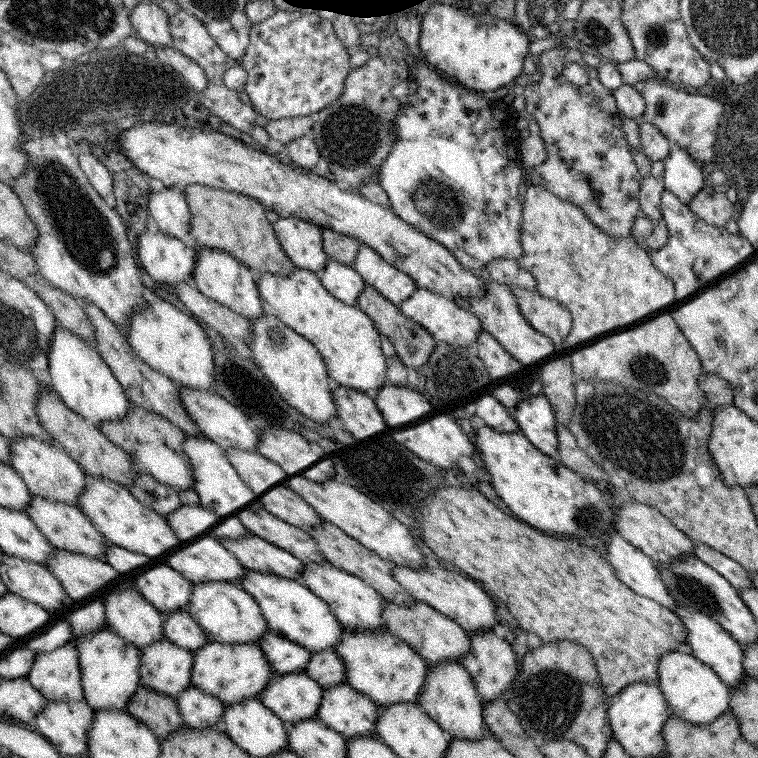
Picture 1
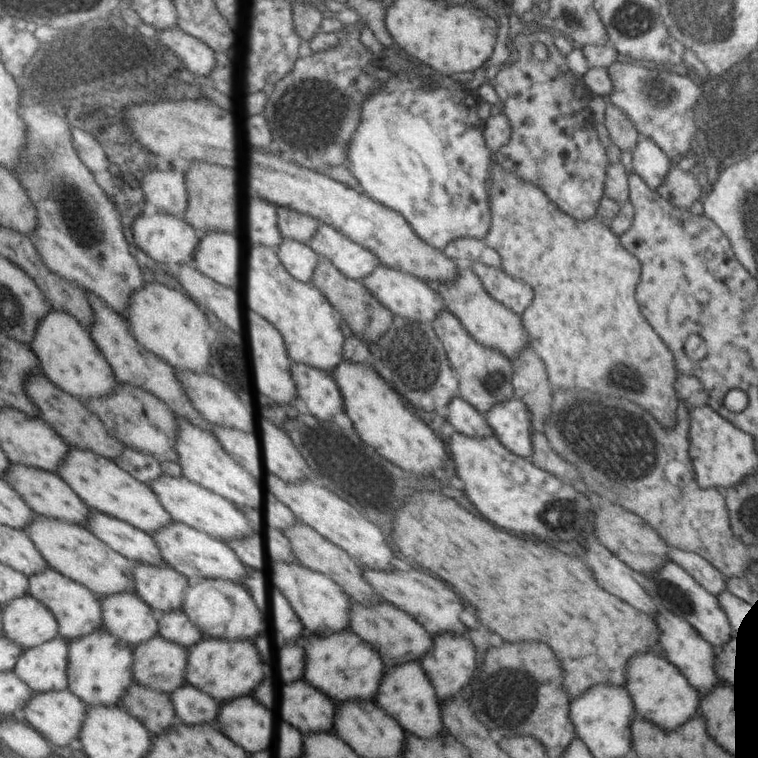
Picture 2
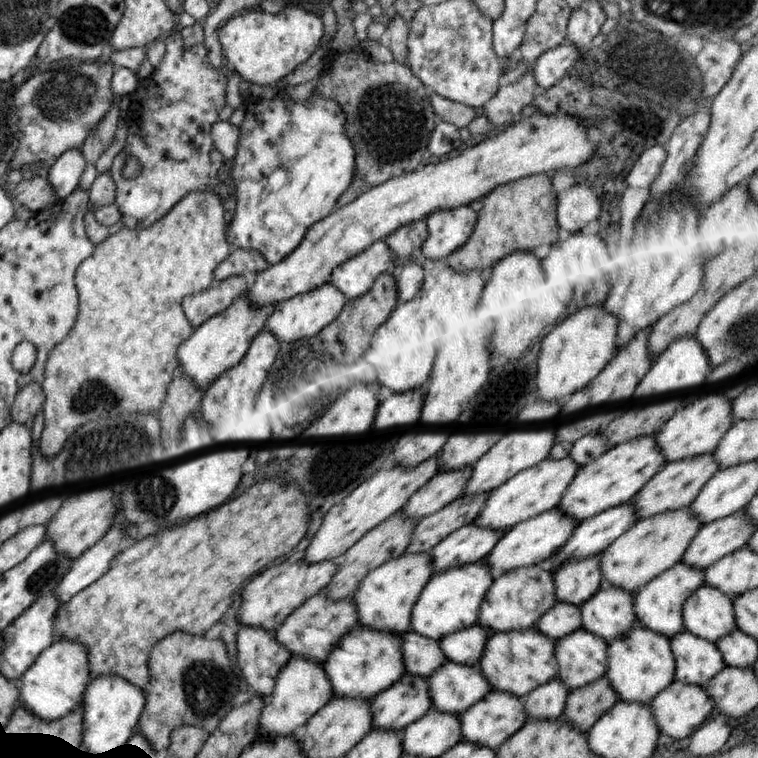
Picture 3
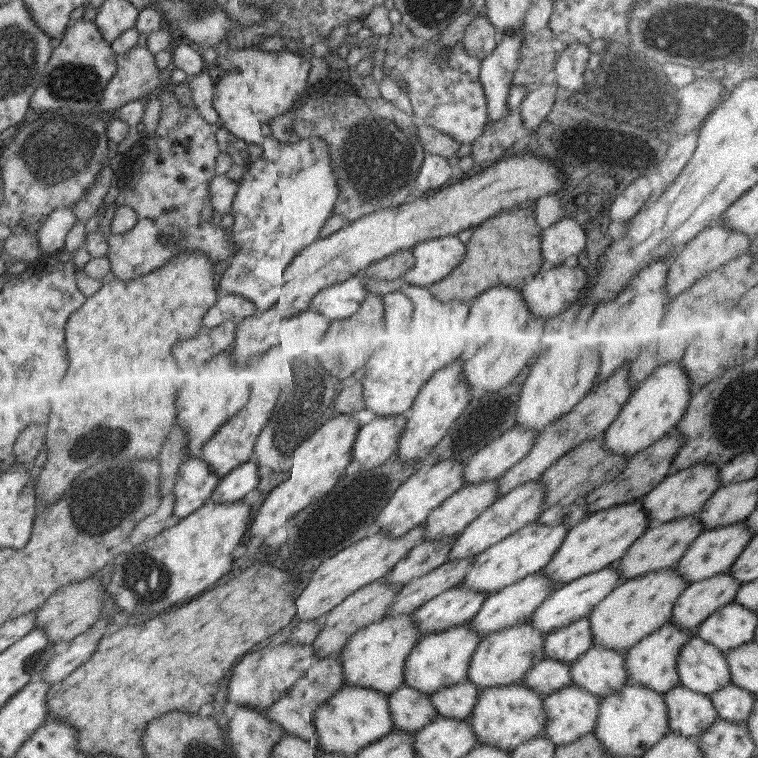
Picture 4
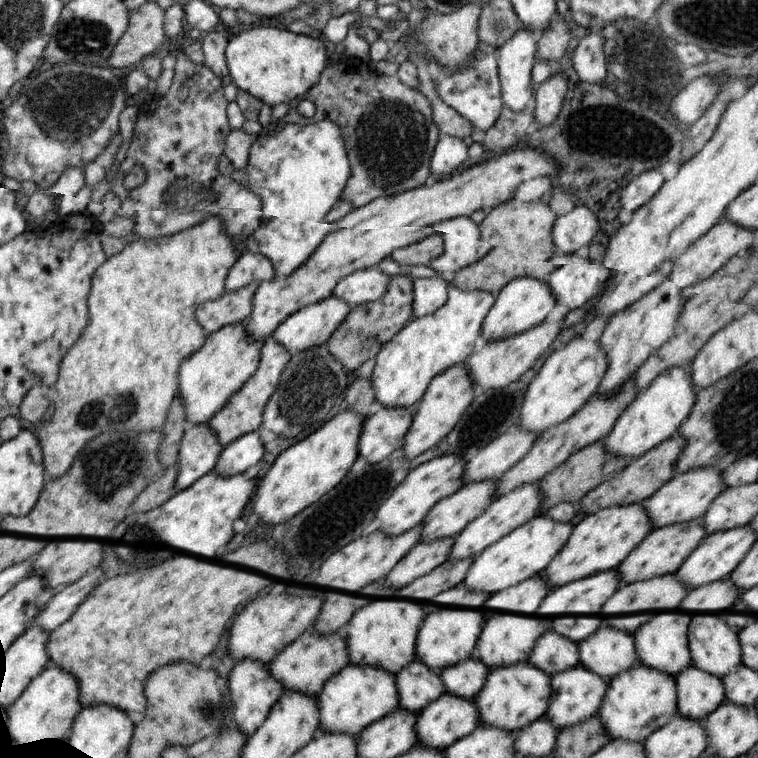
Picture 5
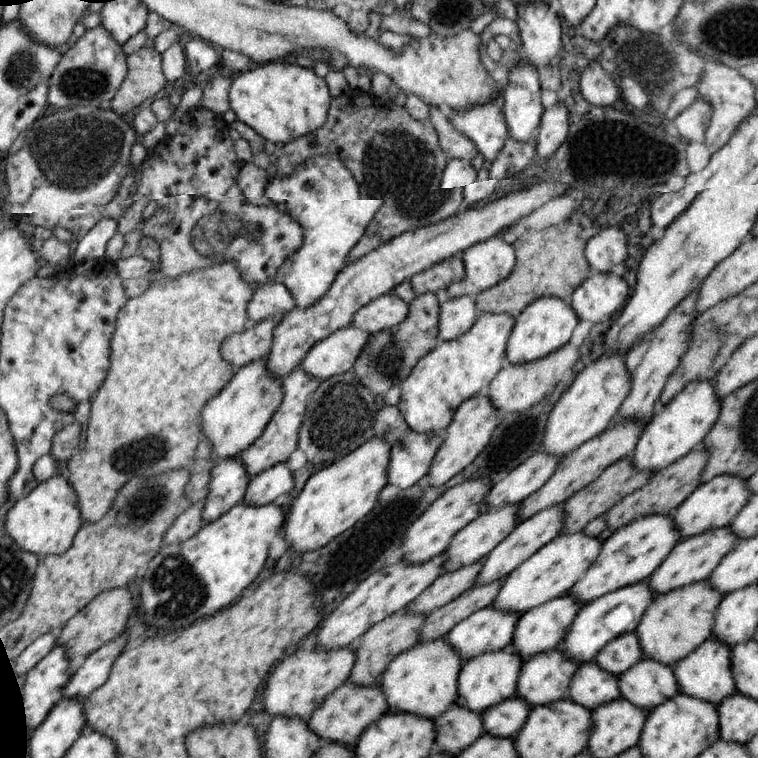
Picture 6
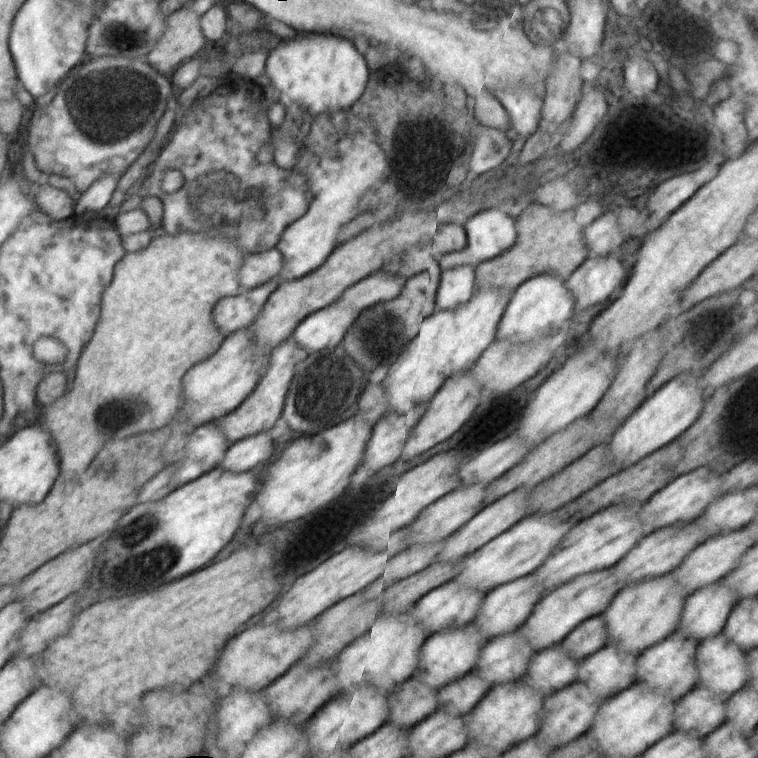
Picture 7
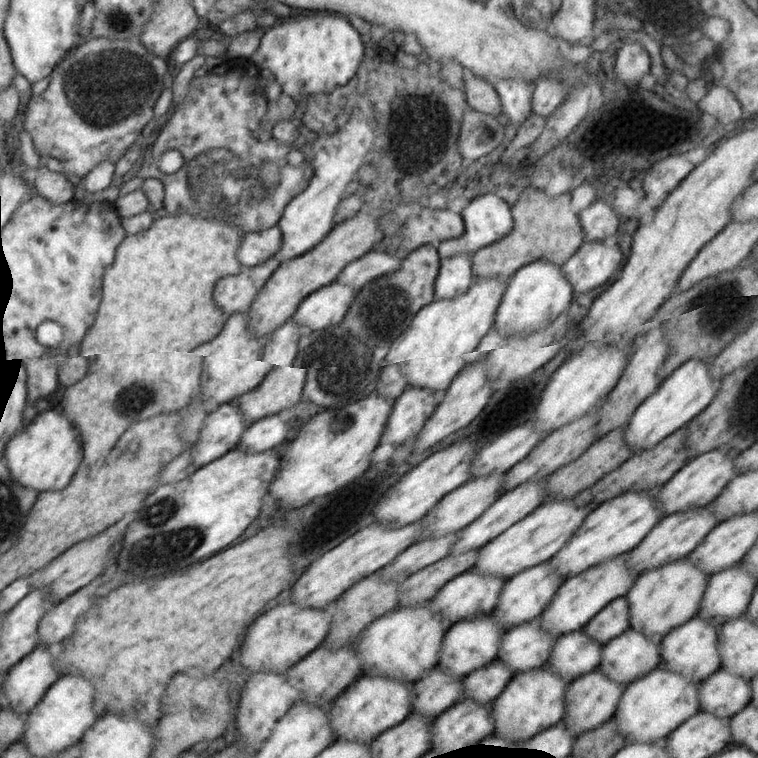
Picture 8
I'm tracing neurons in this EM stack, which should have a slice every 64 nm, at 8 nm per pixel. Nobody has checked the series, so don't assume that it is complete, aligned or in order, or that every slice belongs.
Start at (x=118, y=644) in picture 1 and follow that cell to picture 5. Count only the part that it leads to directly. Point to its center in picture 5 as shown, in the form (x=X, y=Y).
(x=637, y=705)

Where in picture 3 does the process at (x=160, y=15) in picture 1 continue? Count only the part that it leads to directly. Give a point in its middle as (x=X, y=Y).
(x=587, y=21)

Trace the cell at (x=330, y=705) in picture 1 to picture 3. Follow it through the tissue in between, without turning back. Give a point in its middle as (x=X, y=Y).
(x=406, y=701)

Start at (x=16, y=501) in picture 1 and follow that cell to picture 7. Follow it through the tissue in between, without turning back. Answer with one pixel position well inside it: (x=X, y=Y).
(x=734, y=511)

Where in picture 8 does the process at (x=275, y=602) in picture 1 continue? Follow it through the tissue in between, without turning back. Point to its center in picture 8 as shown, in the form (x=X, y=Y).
(x=468, y=647)

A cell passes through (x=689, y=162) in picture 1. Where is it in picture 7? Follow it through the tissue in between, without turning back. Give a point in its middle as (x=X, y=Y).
(x=93, y=201)

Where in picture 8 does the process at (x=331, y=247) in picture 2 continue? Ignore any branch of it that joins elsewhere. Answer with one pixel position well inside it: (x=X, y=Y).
(x=357, y=274)

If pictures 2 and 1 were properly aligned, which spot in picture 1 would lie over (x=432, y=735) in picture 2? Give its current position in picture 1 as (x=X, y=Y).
(x=480, y=745)

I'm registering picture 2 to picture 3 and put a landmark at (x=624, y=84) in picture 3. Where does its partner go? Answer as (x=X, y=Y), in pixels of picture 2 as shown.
(x=116, y=75)

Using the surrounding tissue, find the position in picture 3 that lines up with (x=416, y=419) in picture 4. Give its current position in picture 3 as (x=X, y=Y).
(x=428, y=401)

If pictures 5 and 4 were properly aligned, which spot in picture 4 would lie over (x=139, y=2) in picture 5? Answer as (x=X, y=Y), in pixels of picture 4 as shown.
(x=125, y=49)

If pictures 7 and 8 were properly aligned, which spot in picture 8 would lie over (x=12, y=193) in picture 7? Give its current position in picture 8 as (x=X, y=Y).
(x=12, y=178)

